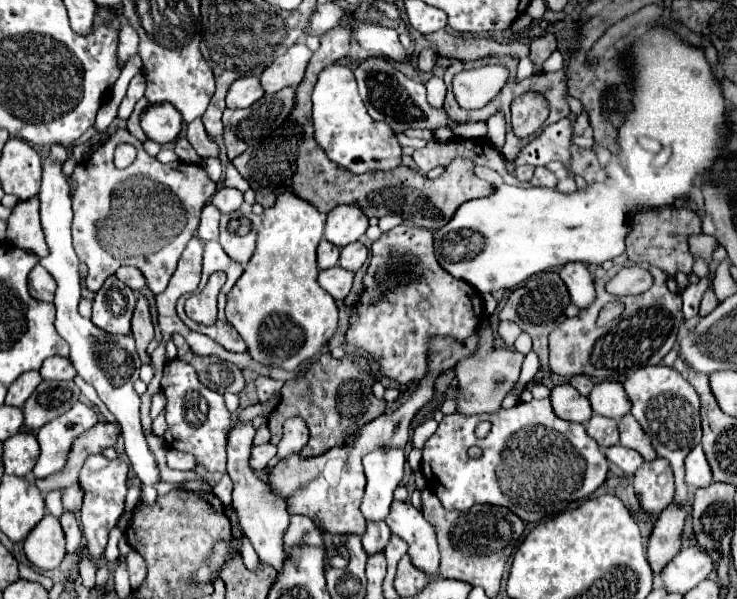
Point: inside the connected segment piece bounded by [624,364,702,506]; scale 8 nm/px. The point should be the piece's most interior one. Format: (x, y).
(666, 406)

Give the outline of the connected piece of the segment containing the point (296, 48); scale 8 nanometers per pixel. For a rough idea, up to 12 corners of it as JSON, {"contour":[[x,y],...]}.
{"contour":[[304,42],[288,48],[260,76],[270,94],[298,86],[312,52]]}

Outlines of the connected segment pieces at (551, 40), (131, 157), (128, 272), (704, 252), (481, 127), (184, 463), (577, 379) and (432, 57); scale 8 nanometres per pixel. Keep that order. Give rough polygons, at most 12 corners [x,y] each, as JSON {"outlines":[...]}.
{"outlines":[[[550,32],[534,39],[530,52],[544,62],[557,49],[556,36]],[[120,144],[115,150],[115,166],[126,168],[137,155],[135,147]],[[122,266],[116,272],[132,290],[146,286],[142,272],[134,266]],[[690,236],[690,252],[712,260],[712,250],[718,246],[714,236]],[[452,124],[458,138],[484,138],[486,124]],[[168,448],[172,470],[196,470],[190,454]],[[572,376],[570,384],[582,396],[594,388],[592,378]],[[432,50],[418,54],[418,68],[430,72],[436,66],[438,54]]]}

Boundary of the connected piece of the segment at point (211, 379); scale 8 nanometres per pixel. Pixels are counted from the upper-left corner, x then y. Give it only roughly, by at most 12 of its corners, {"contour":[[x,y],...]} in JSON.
{"contour":[[172,334],[178,358],[196,368],[206,388],[240,394],[244,376],[236,364],[194,354]]}

